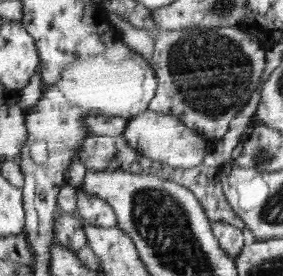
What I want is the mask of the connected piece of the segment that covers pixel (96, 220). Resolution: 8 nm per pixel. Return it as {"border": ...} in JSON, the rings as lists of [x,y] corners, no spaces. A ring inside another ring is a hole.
{"border":[[[77,190],[76,193],[76,214],[83,222],[91,222],[94,226],[103,226],[104,228],[117,227],[120,224],[116,211],[105,199],[81,192],[81,190]]]}

